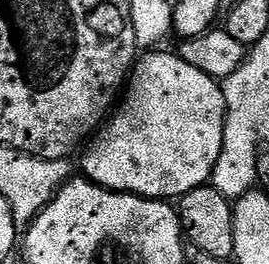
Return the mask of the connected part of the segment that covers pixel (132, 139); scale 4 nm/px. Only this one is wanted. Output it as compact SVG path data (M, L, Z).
M163 49L144 54L129 76L121 102L102 130L86 144L87 152L86 147L82 152L82 174L108 191L141 195L144 199L178 200L185 193L210 184L217 157L221 157L226 116L227 106L220 80L201 73L201 69L193 69L193 65L179 58L178 54L166 55Z

